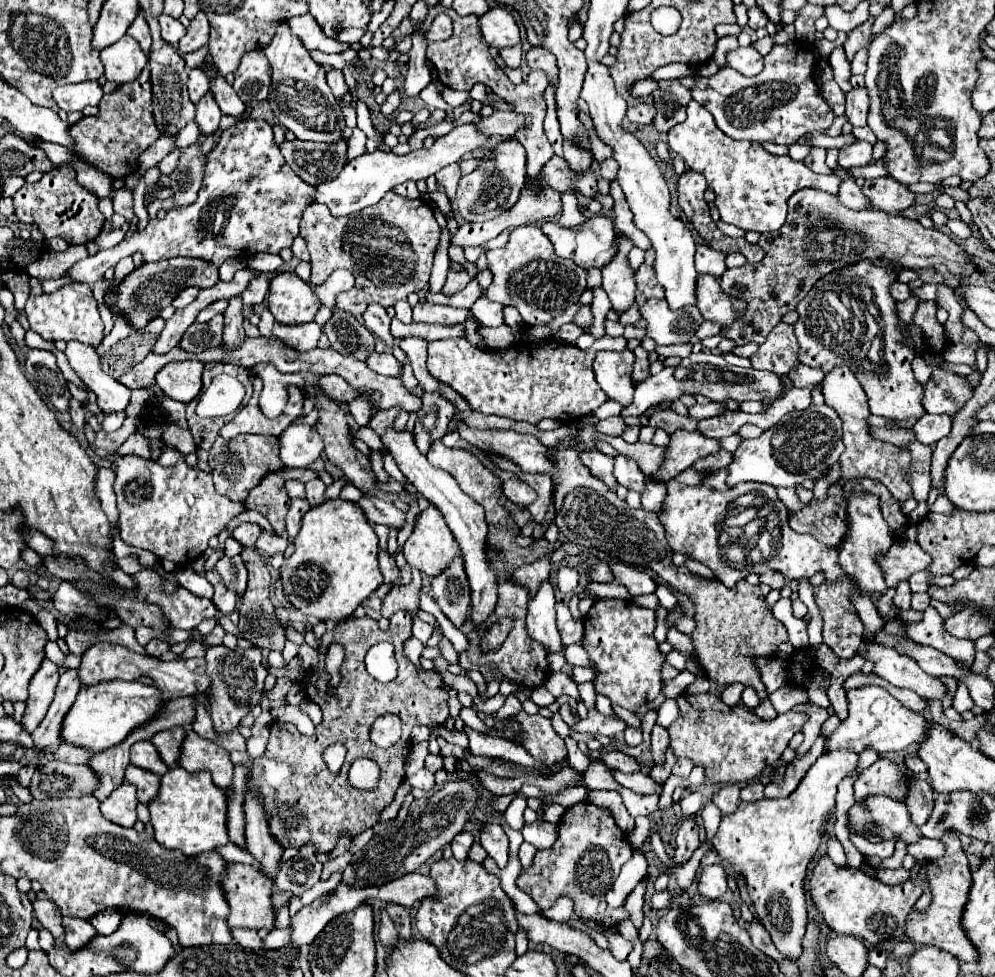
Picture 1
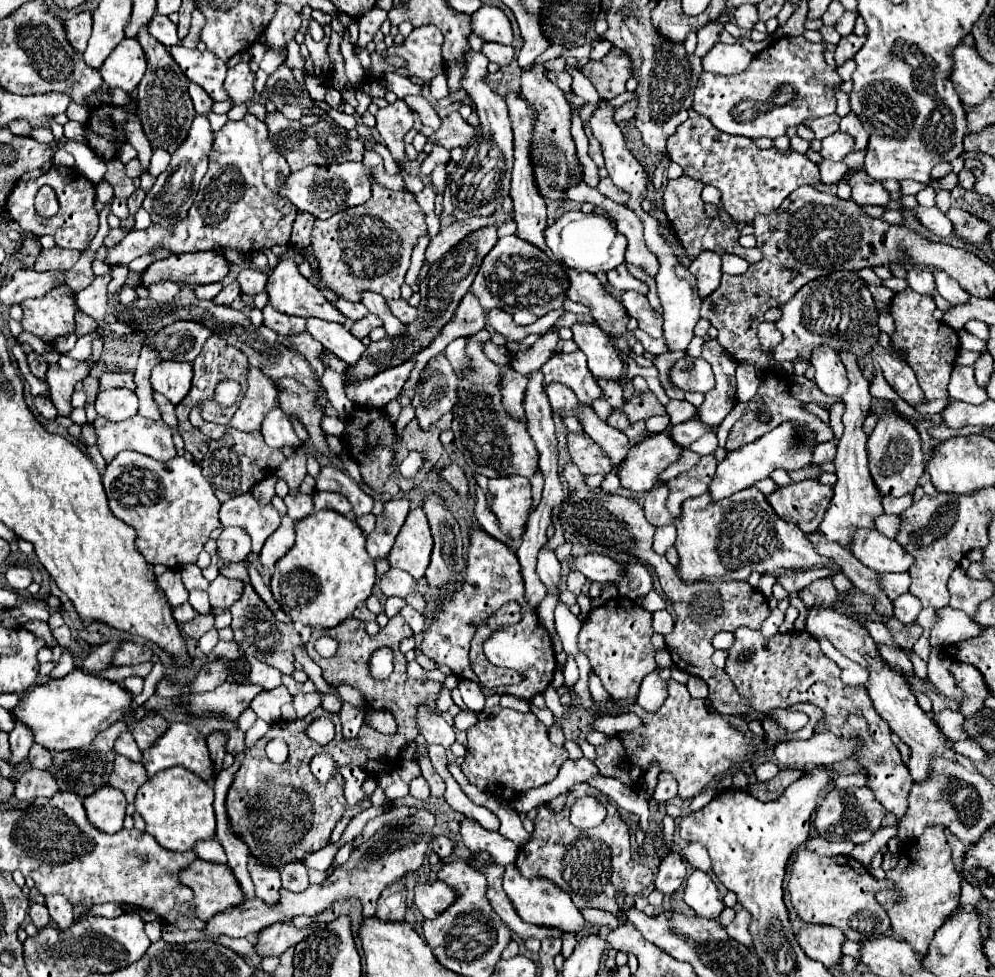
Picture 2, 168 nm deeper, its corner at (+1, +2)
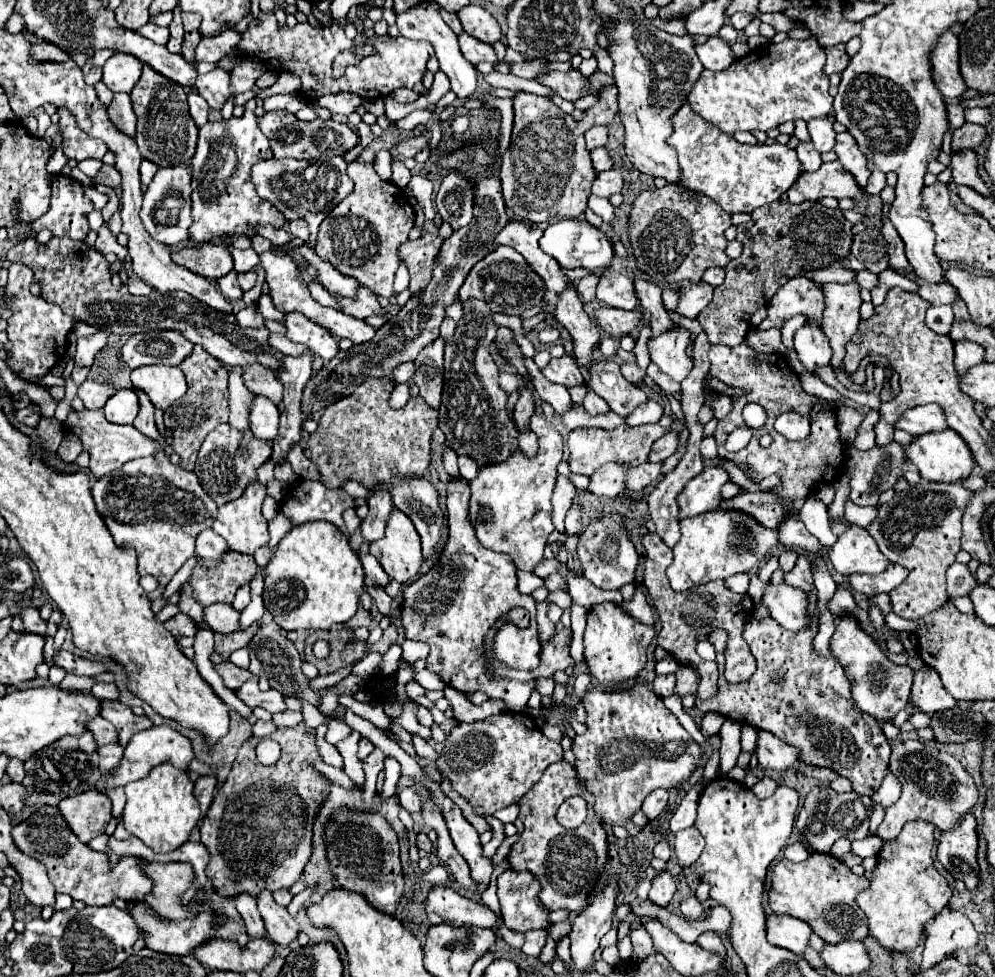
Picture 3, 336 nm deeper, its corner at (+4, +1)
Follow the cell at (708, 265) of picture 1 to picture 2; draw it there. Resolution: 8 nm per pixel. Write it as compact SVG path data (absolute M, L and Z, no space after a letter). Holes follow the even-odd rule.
M701 251L689 265L689 271L697 277L697 289L701 297L707 297L719 287L721 257L715 251Z

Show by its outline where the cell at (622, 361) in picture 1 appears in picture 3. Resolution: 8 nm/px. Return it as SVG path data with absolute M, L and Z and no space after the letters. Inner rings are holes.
M570 284L564 292L558 294L556 300L556 322L560 322L572 336L574 352L578 358L580 366L590 366L590 354L594 346L600 342L600 330L596 324L588 318L588 314L582 308L584 304L580 302L576 288Z

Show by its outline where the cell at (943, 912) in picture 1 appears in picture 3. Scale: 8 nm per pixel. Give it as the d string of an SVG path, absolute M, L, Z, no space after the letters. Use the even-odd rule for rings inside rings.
M910 822L904 824L898 838L886 840L876 854L870 886L856 896L856 904L866 914L870 936L874 936L884 948L898 952L914 950L922 934L922 924L930 920L930 916L936 916L940 910L944 910L952 896L952 888L934 868L932 848L934 826Z

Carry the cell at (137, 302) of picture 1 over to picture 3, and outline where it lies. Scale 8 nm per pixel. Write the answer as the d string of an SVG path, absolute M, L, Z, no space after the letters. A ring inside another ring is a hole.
M202 242L194 248L182 248L172 254L172 260L208 280L222 278L234 268L230 250L220 242Z

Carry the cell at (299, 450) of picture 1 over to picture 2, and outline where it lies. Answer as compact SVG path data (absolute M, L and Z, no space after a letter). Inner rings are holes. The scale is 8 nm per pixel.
M281 409L269 411L269 415L263 421L261 433L265 437L265 443L273 449L283 449L283 447L301 447L303 443L299 441L289 417Z

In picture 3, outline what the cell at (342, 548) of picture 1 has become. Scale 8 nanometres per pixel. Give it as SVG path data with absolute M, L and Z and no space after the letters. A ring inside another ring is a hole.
M306 522L294 526L278 542L264 570L264 580L264 608L282 630L330 630L356 614L364 588L364 568L334 524Z

